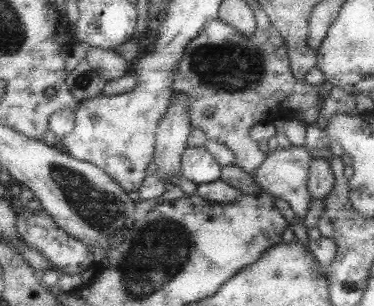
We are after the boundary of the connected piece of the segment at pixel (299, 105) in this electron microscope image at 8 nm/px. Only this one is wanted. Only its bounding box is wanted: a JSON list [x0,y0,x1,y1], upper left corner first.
[173,17,323,173]

